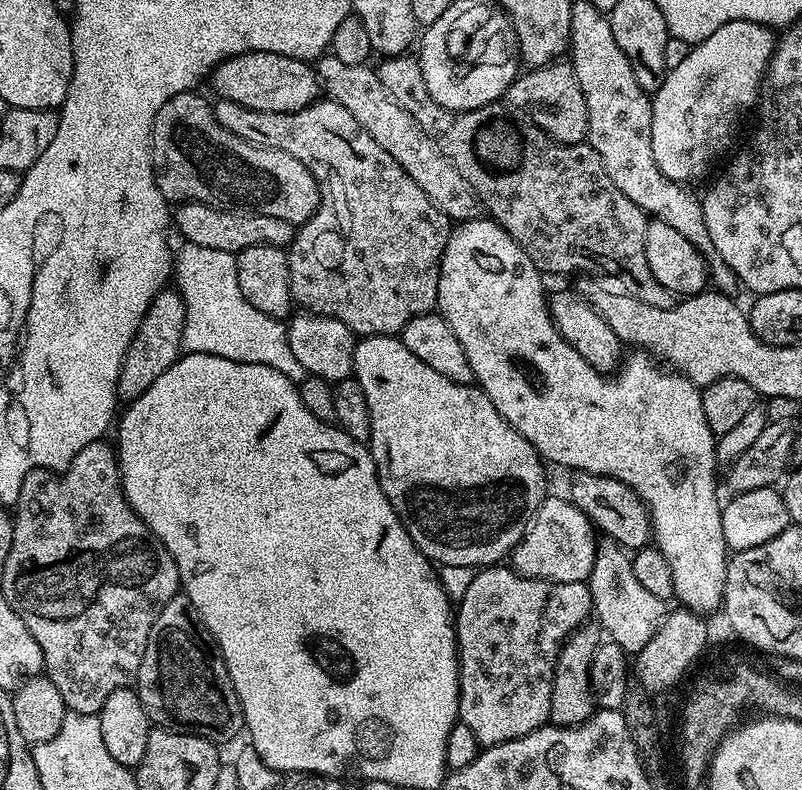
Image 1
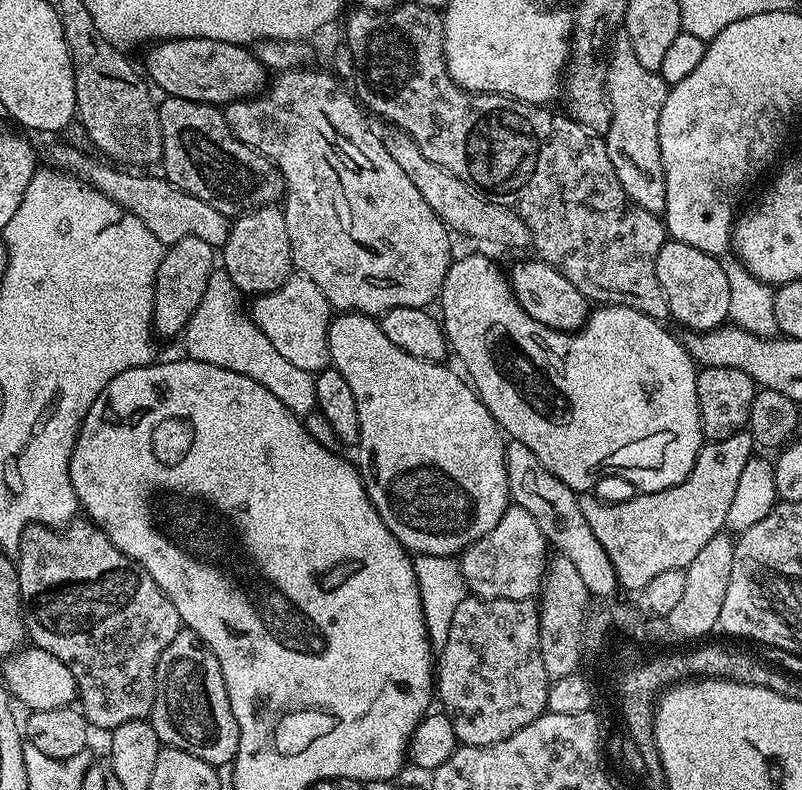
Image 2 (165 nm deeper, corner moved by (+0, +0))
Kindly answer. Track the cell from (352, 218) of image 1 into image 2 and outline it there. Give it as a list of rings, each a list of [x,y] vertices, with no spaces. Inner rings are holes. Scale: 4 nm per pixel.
[[[305,66],[296,68],[293,72],[279,73],[271,81],[270,87],[260,95],[254,96],[250,100],[236,100],[233,104],[223,105],[222,108],[232,133],[246,146],[250,146],[256,152],[261,152],[284,175],[282,207],[286,218],[286,234],[290,234],[292,243],[293,269],[299,275],[310,278],[310,282],[314,282],[314,286],[318,286],[318,290],[322,290],[322,294],[337,313],[360,312],[364,316],[379,318],[384,313],[394,310],[394,306],[428,308],[431,300],[433,303],[439,297],[442,286],[446,282],[446,274],[454,259],[451,240],[453,237],[450,235],[450,229],[440,221],[438,214],[434,214],[434,210],[430,210],[426,198],[422,198],[422,194],[418,194],[418,186],[414,186],[414,182],[410,182],[410,178],[406,178],[406,170],[402,170],[402,166],[398,166],[398,162],[394,162],[394,158],[386,150],[383,139],[372,133],[371,126],[364,121],[365,113],[362,111],[357,97],[349,89],[348,93],[340,85],[343,83],[335,75],[329,74],[327,71],[325,71],[326,73],[315,72],[314,69],[315,67]]]

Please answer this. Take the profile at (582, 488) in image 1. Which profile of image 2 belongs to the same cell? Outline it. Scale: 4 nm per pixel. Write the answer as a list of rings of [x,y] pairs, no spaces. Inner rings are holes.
[[[746,430],[735,432],[730,438],[701,443],[690,474],[678,486],[642,492],[617,504],[603,504],[592,494],[580,496],[582,518],[586,518],[594,538],[607,550],[621,589],[643,590],[663,571],[685,569],[706,542],[725,531],[738,478],[752,455],[751,434]]]

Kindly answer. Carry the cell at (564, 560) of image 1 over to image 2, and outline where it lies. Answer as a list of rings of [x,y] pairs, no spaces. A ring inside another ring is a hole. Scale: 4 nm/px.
[[[509,506],[498,526],[459,553],[458,559],[467,591],[471,595],[480,596],[484,600],[531,600],[544,583],[550,545],[542,530],[538,530],[538,522],[534,522],[531,514]]]

